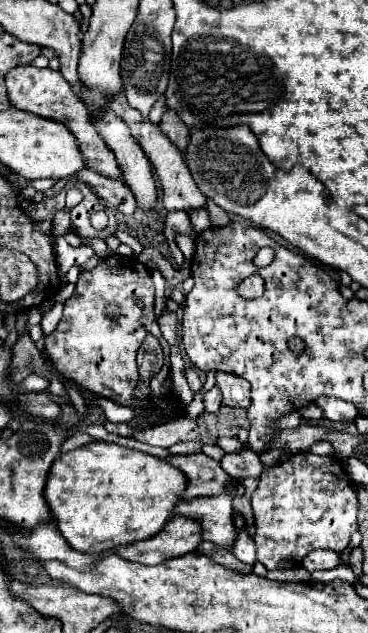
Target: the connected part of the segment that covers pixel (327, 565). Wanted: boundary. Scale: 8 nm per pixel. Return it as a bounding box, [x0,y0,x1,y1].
[302,551,342,573]

